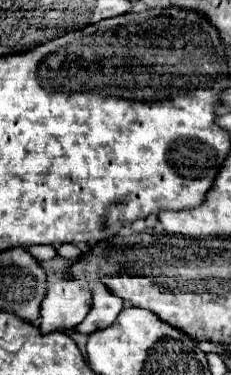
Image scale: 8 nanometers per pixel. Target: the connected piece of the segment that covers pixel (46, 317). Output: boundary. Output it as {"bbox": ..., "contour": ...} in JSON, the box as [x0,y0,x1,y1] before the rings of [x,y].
{"bbox":[42,281,92,333],"contour":[[[58,281],[48,287],[48,295],[42,301],[42,333],[68,331],[78,327],[92,309],[92,293],[88,281]]]}

